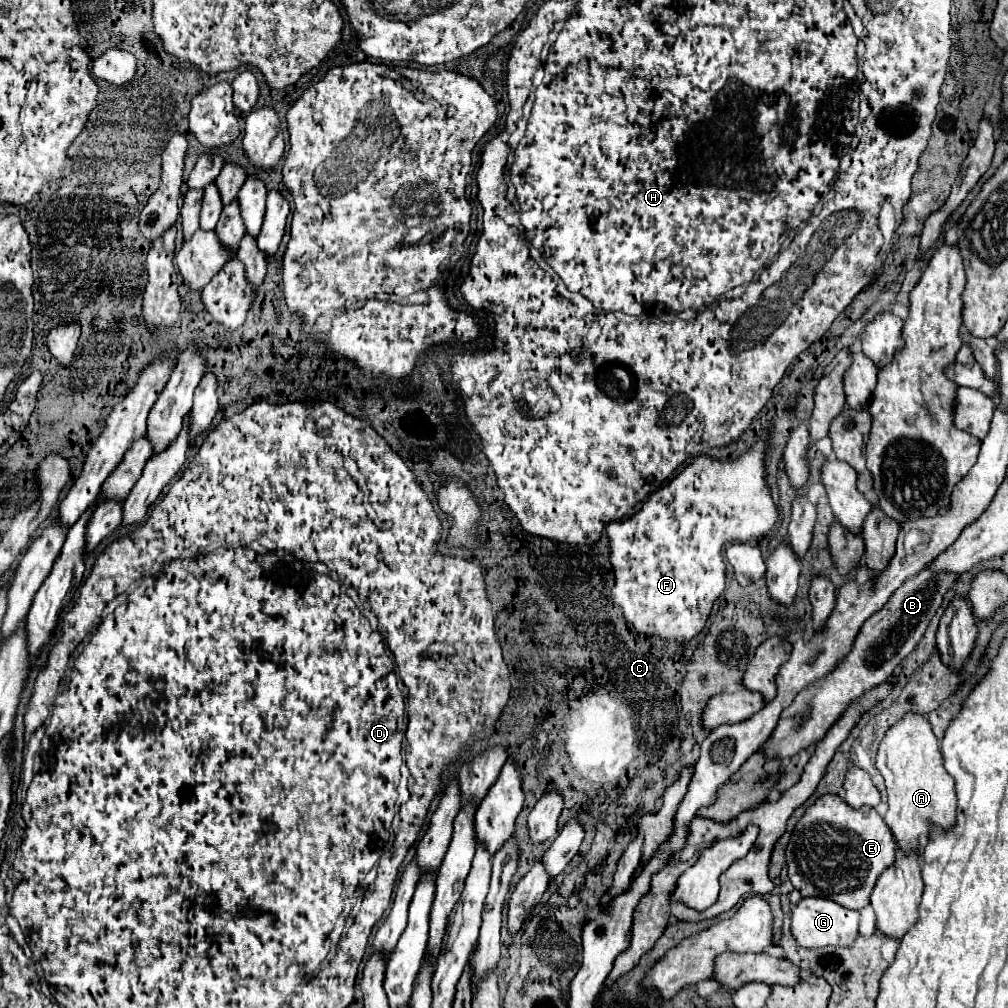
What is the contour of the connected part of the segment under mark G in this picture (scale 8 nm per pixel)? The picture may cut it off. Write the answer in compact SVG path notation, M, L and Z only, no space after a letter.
M802 898L800 904L792 910L792 934L798 944L804 948L822 948L822 946L848 946L858 938L860 914L854 910L846 910L840 904L828 898Z

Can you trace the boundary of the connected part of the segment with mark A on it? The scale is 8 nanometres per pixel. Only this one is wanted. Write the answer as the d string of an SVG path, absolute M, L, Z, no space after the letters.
M906 714L890 728L880 742L876 768L884 776L888 790L888 810L884 814L884 822L894 832L902 852L922 852L922 844L928 840L932 826L946 830L956 824L954 780L942 766L940 744L924 716Z

